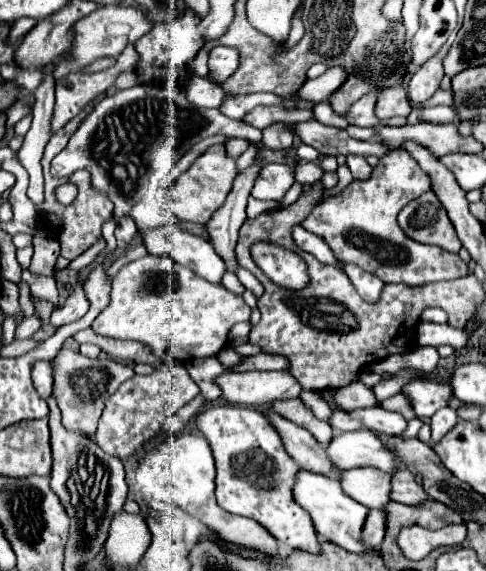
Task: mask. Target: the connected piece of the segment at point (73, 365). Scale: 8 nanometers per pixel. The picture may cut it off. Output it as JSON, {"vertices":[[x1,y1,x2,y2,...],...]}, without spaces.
{"vertices":[[62,348,54,358,54,396,62,410,62,424,72,430,80,430,86,436,94,436,96,424,102,416,104,402,118,390,118,386,134,376,132,366,114,360,110,356,102,358,86,358,80,352]]}

